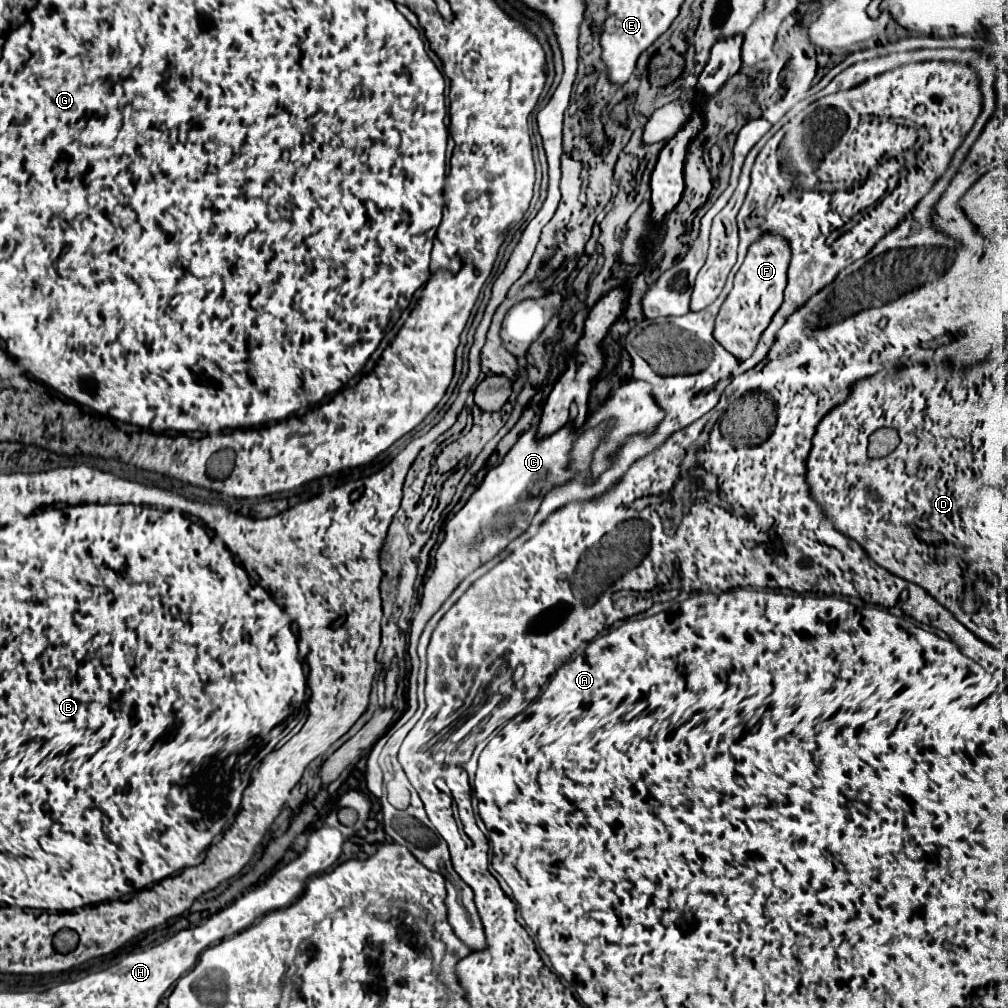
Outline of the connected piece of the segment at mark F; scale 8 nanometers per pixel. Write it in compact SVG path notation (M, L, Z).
M762 233L758 241L748 249L744 265L736 273L734 289L726 297L716 317L714 337L722 343L726 351L730 351L740 361L748 359L758 345L760 335L770 325L772 317L780 309L784 301L784 285L788 285L788 267L792 259L790 243L780 233Z

